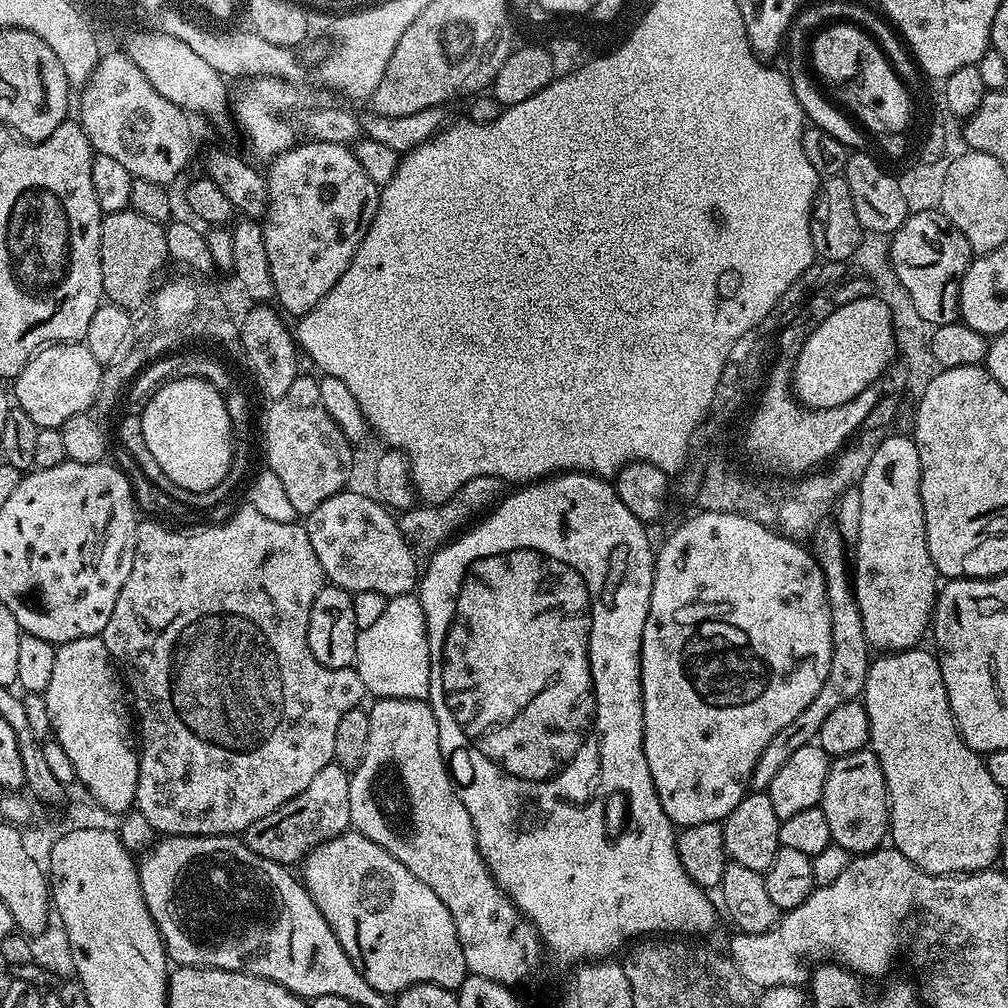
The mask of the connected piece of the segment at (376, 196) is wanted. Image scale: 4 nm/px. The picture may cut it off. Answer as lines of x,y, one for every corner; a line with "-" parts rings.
313,139
307,143
293,144
267,165
268,209
262,217
266,257
276,291
275,303
285,313
293,312
296,318
326,298
334,282
346,274
346,266
350,266
362,238
366,238
366,230
370,230
370,222
374,222
380,201
380,188
370,182
366,170
362,170
362,162
358,162
355,151
349,145

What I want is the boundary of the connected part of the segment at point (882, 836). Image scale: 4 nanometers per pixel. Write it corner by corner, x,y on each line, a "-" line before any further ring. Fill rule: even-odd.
868,748
837,756
829,763
826,786
822,786
822,798
818,806
822,814
826,814
833,845
849,854
872,852
889,839
886,778
878,758

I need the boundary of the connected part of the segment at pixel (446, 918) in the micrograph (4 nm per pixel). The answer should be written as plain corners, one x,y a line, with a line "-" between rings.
347,830
309,852
302,861
303,868
302,883
312,895
314,906
318,906
322,918
326,918
350,962
354,962
362,978
366,978
374,990
399,994
415,984
437,984
453,990
462,986
470,973
446,902
442,902
426,882
418,882
418,878
414,878
398,858
378,846
378,842
370,842
362,833

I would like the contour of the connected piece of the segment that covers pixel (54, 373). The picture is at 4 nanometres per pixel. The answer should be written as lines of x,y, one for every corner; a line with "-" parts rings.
83,342
50,344
40,349
14,378
14,400
40,428
58,428
66,418
89,411
100,389
102,365

